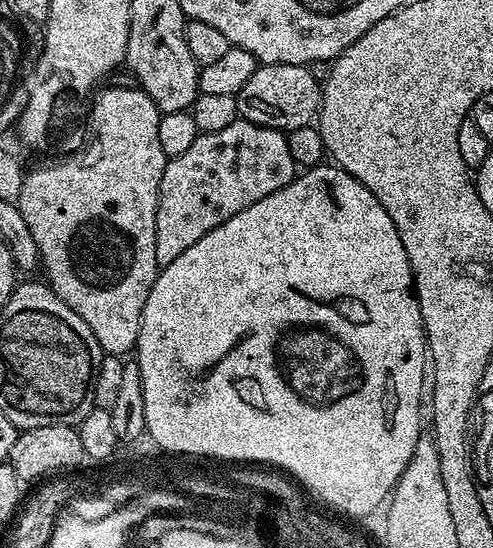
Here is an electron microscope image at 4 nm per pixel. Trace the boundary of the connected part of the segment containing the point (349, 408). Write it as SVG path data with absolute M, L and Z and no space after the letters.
M320 165L318 167L306 168L302 173L296 174L289 185L277 189L277 193L269 193L269 197L261 197L249 209L241 209L229 221L217 225L197 245L189 245L177 261L173 261L168 267L162 268L159 274L155 276L153 289L149 289L149 297L145 301L145 309L141 313L141 329L135 342L134 354L137 356L139 372L141 373L141 389L145 397L145 421L147 422L146 433L155 434L155 439L159 443L167 443L169 449L179 451L215 451L215 455L239 455L240 457L249 457L252 464L270 465L280 472L291 476L292 480L303 482L302 486L306 489L313 489L318 495L324 495L330 503L336 503L338 507L343 507L347 511L367 511L391 487L391 483L401 474L403 463L413 453L413 445L417 445L417 437L421 430L419 424L419 394L425 391L425 364L429 359L427 349L427 335L423 331L423 318L419 302L415 296L415 285L411 277L411 262L405 253L405 245L401 245L401 237L397 225L393 225L393 217L385 213L381 201L361 185L349 173L342 171L340 167L334 165Z

